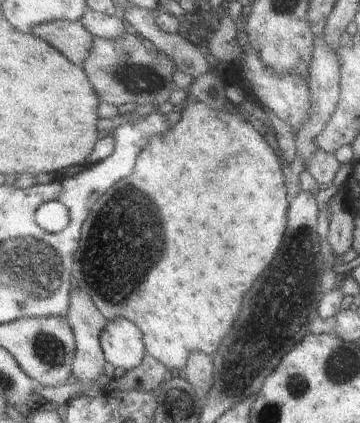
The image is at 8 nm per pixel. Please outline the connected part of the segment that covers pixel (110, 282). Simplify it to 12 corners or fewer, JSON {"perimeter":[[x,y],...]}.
{"perimeter":[[205,97],[96,204],[76,278],[185,370],[290,226],[288,168]]}

